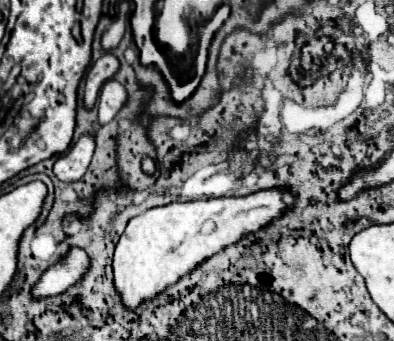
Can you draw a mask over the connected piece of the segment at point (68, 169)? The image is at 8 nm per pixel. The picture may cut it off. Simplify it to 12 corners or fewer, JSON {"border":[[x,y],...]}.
{"border":[[82,136],[54,164],[62,182],[84,176],[94,154],[94,136]]}

